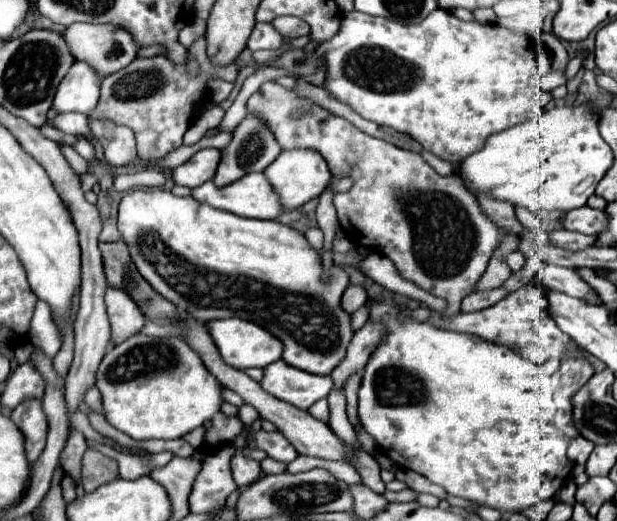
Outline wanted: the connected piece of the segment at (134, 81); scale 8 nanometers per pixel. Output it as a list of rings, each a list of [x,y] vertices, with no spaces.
[[[199,37],[191,47],[189,55],[195,55],[201,63],[199,77],[187,77],[185,65],[173,65],[165,57],[151,59],[135,59],[125,69],[101,79],[101,99],[97,107],[87,115],[89,119],[109,119],[113,123],[121,123],[135,133],[139,157],[143,161],[161,161],[171,151],[183,145],[183,135],[189,129],[191,121],[197,115],[205,99],[207,81],[211,77],[219,77],[225,81],[235,81],[237,67],[213,67],[205,55],[205,39]]]

